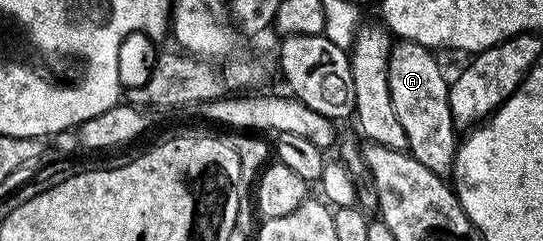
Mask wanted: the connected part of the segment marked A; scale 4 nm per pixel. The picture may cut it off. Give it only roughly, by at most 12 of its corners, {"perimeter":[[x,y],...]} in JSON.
{"perimeter":[[396,41],[389,98],[406,151],[447,178],[457,129],[434,51]]}

